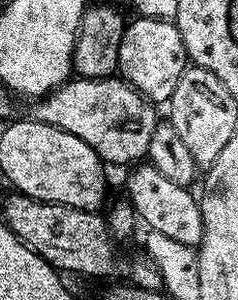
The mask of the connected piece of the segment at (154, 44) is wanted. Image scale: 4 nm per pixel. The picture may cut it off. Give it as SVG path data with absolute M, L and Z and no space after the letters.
M134 18L127 23L120 38L118 72L121 79L135 88L155 106L165 105L176 90L176 82L186 73L188 61L184 50L184 38L173 20Z

